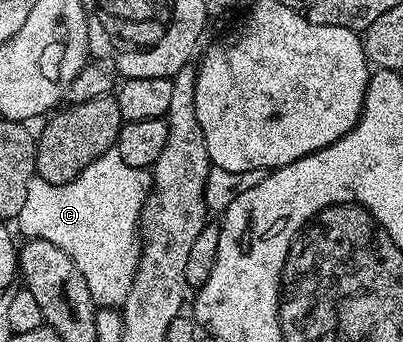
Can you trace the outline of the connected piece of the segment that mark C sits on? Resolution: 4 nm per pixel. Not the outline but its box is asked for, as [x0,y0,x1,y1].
[16,150,152,308]

